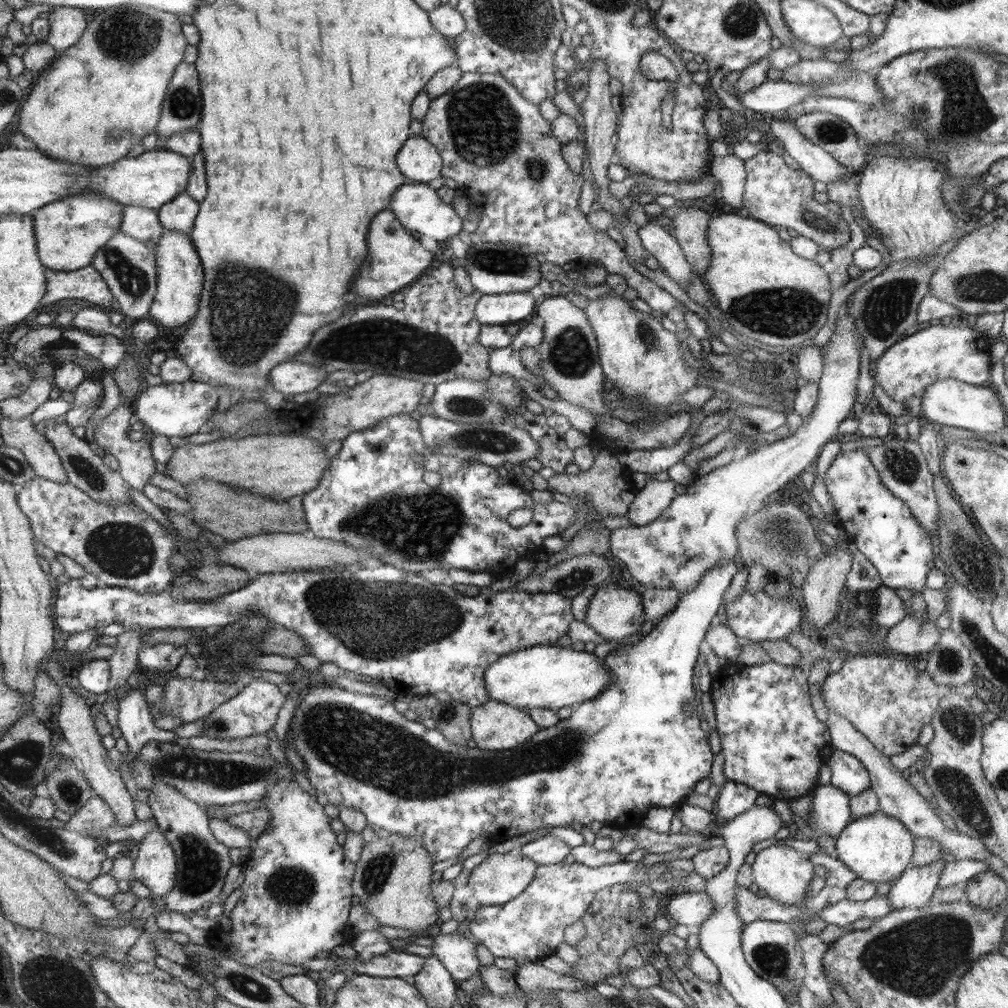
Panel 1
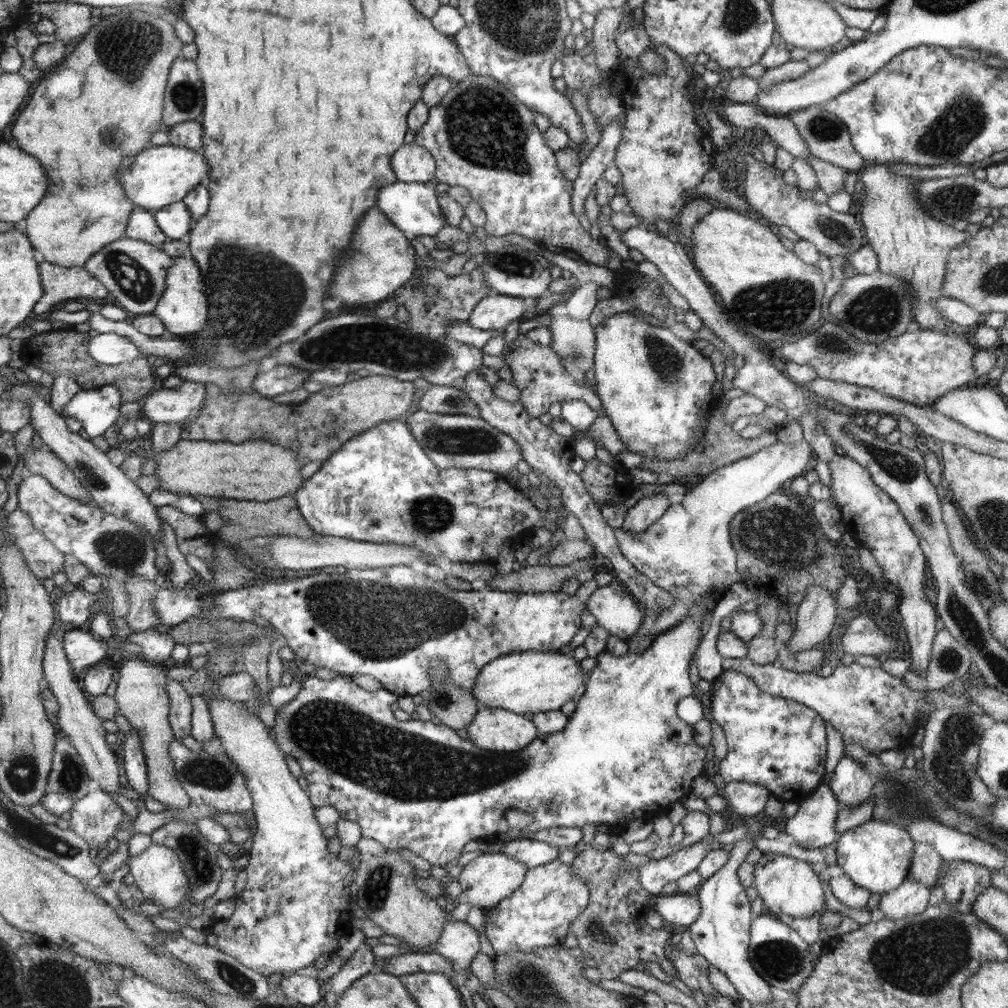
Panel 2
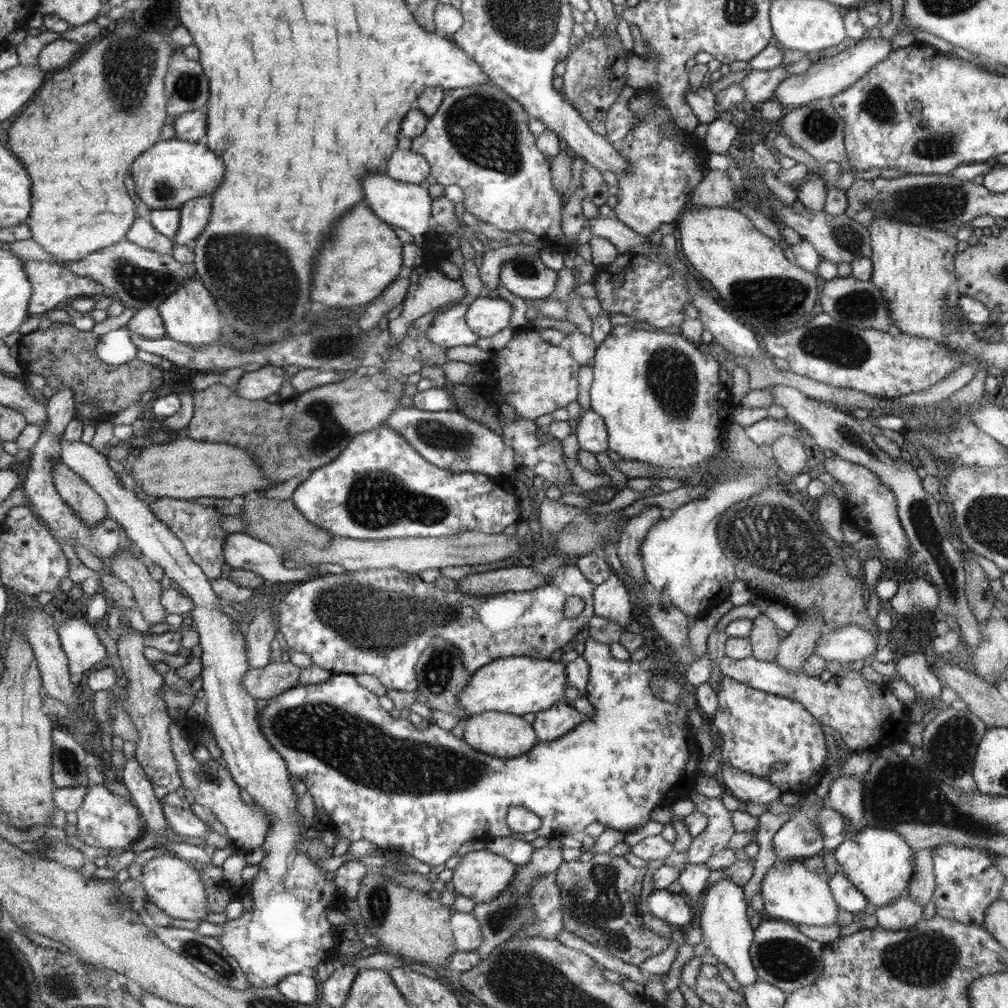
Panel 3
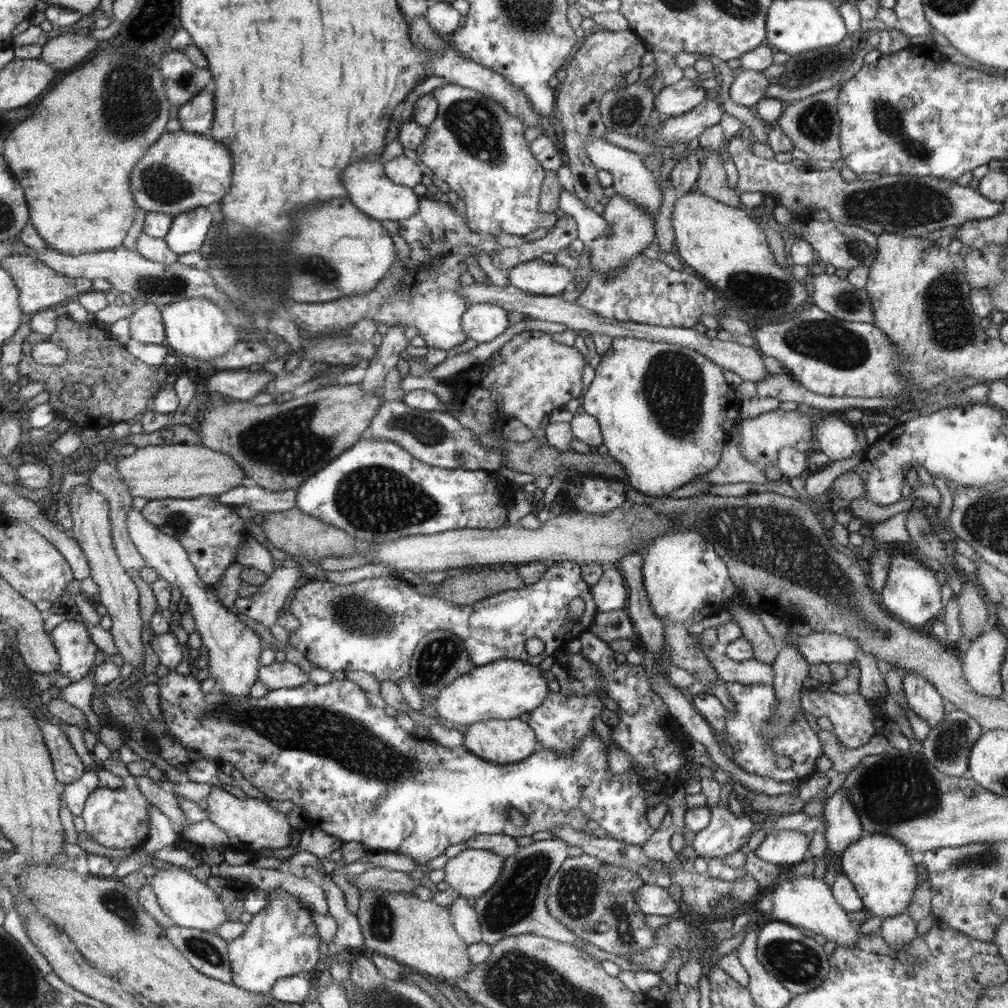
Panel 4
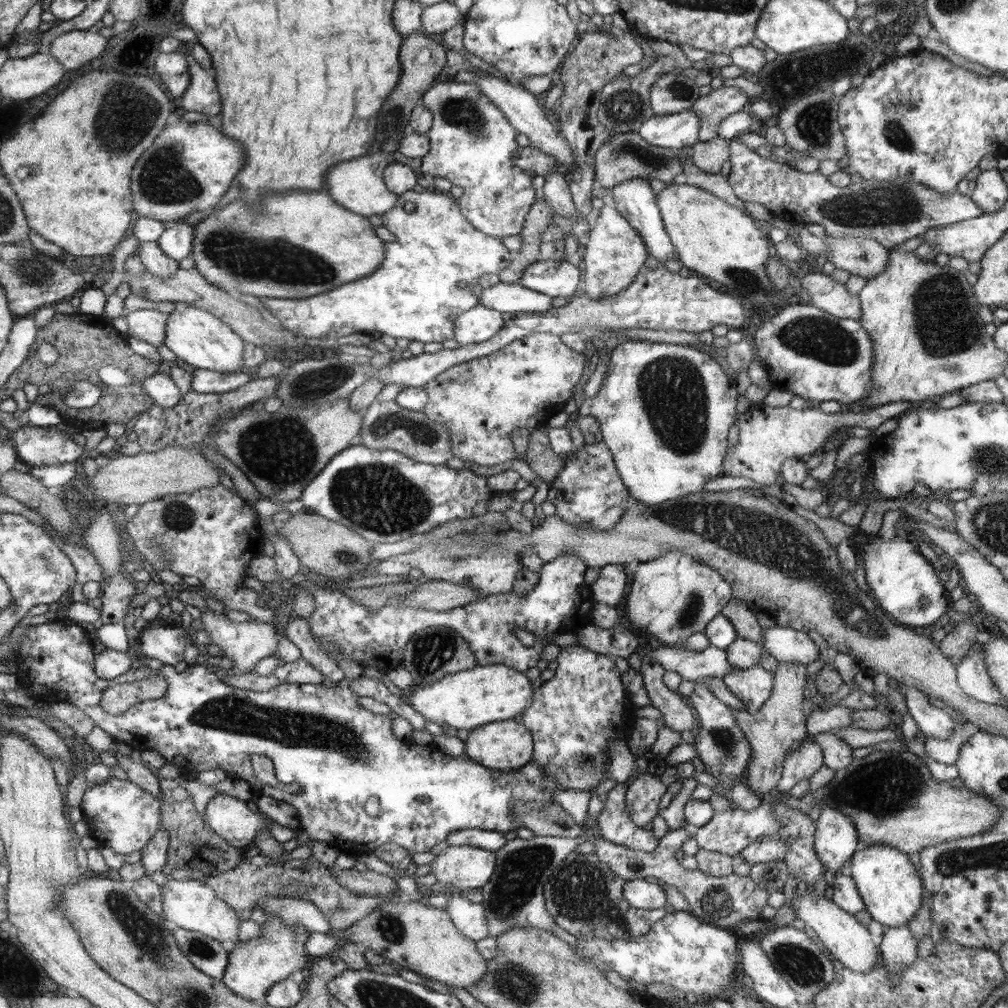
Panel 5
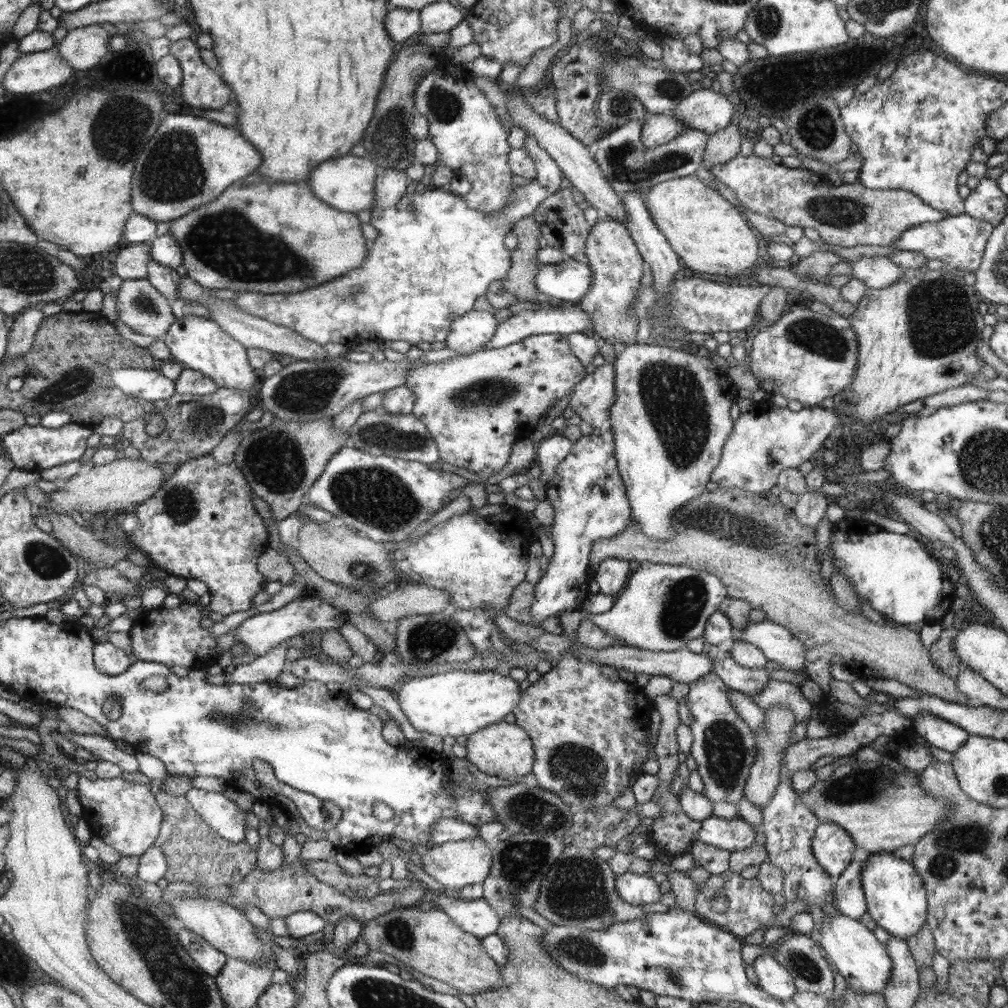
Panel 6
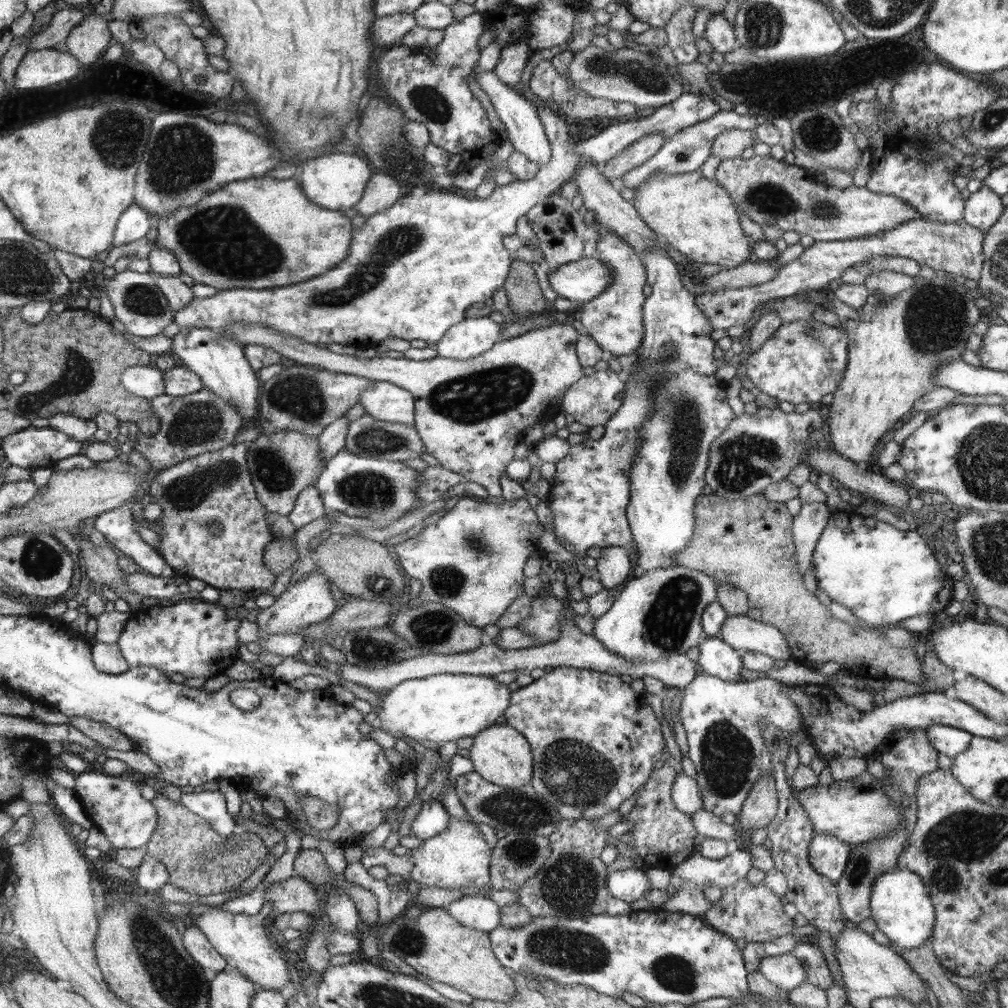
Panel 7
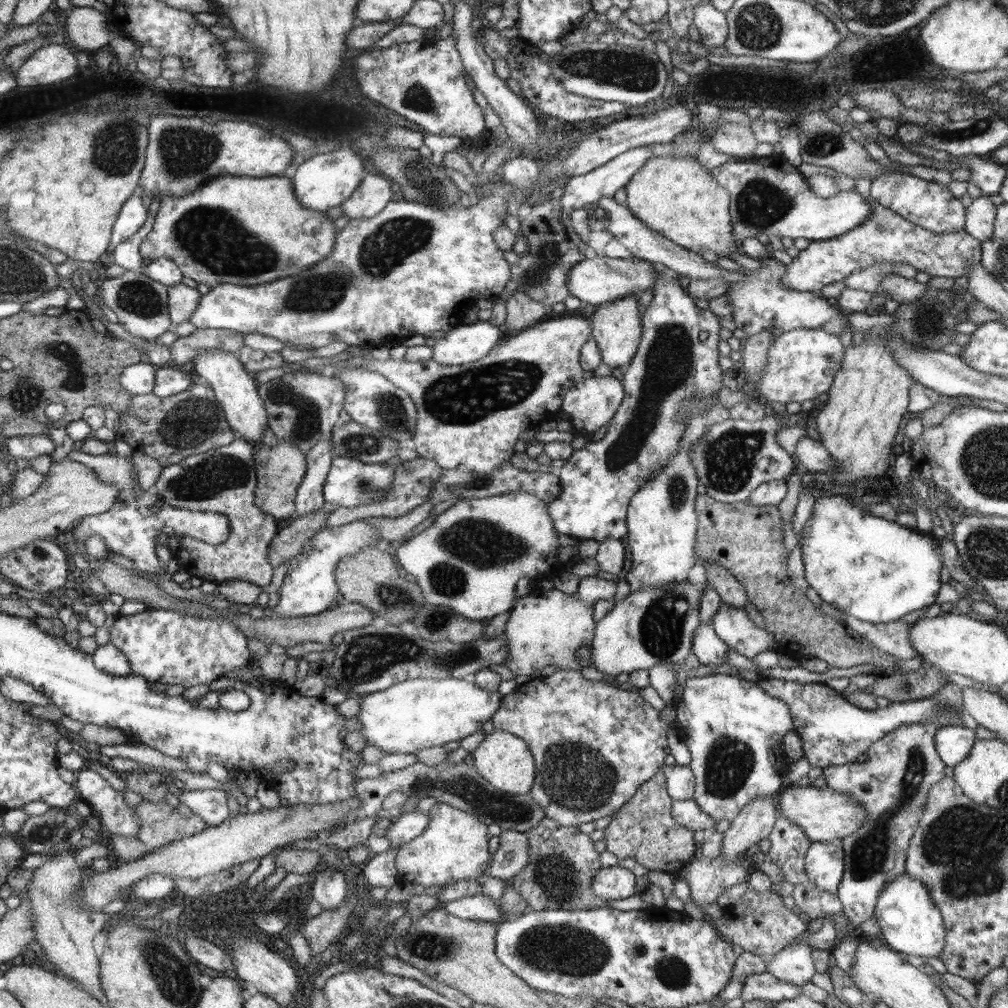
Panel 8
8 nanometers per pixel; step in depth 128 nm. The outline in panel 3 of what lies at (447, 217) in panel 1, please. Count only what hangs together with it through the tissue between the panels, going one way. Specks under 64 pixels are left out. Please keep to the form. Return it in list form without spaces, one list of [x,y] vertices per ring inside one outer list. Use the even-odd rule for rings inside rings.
[[[372,172],[370,176],[364,178],[364,192],[366,193],[365,203],[371,207],[372,211],[376,213],[376,216],[380,217],[380,220],[387,221],[388,224],[392,224],[393,227],[403,228],[414,236],[415,244],[422,246],[426,243],[426,238],[431,237],[428,230],[430,230],[430,218],[432,218],[432,196],[428,194],[428,190],[418,184],[405,183],[404,181],[394,180],[386,173]]]

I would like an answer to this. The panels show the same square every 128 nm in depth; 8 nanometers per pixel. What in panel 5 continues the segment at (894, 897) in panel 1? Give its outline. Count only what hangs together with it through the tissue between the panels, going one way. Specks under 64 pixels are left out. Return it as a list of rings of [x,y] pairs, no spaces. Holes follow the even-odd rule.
[[[908,924],[900,928],[884,928],[882,944],[879,951],[882,953],[886,967],[891,971],[891,978],[898,983],[902,969],[915,963],[917,956],[917,939],[911,932]]]

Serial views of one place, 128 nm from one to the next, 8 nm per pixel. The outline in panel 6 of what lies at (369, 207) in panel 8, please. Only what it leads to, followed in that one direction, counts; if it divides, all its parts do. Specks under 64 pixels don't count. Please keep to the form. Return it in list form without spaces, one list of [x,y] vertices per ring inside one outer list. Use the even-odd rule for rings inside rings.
[[[387,168],[380,170],[375,179],[375,206],[380,208],[394,207],[405,195],[412,180],[404,171]]]

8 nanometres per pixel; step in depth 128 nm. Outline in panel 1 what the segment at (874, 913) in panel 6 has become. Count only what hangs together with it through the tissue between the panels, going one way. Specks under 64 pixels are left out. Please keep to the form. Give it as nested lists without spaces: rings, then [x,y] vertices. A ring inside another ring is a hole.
[[[878,812],[852,820],[842,834],[836,837],[837,859],[842,861],[859,879],[872,884],[894,883],[904,868],[915,856],[914,838],[903,821],[896,817]]]

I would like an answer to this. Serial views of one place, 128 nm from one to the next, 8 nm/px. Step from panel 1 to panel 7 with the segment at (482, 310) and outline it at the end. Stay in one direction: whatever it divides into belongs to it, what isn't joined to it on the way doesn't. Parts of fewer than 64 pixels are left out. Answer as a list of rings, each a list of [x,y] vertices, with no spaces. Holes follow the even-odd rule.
[[[477,314],[455,324],[437,343],[437,356],[468,360],[491,350],[502,340],[503,324]]]

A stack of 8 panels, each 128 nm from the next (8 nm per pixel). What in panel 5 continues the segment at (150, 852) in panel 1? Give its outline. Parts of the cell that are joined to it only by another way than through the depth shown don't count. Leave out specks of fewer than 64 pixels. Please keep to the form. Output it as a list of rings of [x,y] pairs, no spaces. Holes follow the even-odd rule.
[[[169,878],[166,884],[161,887],[161,894],[164,918],[173,921],[177,927],[201,932],[218,940],[222,945],[226,941],[232,941],[236,945],[240,944],[238,938],[240,917],[226,901],[219,900],[215,890],[202,880]]]

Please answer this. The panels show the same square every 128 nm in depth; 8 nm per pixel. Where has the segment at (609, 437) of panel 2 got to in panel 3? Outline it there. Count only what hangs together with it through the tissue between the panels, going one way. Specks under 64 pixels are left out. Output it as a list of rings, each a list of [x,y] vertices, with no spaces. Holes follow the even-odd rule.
[[[588,413],[577,422],[574,434],[578,437],[580,449],[597,455],[607,453],[607,427],[601,417]]]

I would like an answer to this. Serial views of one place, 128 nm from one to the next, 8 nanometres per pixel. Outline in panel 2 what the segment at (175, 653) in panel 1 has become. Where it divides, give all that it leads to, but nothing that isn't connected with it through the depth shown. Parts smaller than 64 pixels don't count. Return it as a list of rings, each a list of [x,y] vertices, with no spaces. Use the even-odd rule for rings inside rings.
[[[152,628],[132,633],[122,642],[134,642],[141,646],[142,652],[137,657],[153,665],[163,666],[165,662],[172,660],[170,654],[174,650],[175,640],[168,632],[163,633]]]

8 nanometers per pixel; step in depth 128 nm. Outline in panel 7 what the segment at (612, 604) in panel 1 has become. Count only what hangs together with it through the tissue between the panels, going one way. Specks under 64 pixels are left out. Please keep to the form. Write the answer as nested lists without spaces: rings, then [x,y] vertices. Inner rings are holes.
[[[609,547],[602,550],[594,570],[598,570],[595,578],[604,584],[604,588],[612,589],[626,583],[628,572],[632,570],[628,550],[624,547]]]

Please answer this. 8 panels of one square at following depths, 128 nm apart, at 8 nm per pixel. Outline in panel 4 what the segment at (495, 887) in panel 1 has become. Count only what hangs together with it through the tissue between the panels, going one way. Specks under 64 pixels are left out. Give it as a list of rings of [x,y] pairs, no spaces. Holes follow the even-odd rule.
[[[466,849],[458,856],[449,858],[444,866],[446,874],[444,881],[450,885],[450,892],[454,896],[464,897],[466,900],[469,897],[477,899],[482,897],[487,891],[491,891],[492,886],[496,885],[496,881],[503,875],[503,857],[497,853],[482,849]]]

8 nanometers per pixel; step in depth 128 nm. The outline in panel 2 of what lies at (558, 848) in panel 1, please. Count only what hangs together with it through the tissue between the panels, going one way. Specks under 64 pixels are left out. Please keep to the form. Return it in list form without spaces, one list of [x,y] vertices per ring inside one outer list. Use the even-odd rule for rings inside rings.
[[[518,838],[506,841],[500,852],[515,857],[516,860],[523,862],[528,868],[542,866],[558,859],[558,847],[552,846],[547,842]]]

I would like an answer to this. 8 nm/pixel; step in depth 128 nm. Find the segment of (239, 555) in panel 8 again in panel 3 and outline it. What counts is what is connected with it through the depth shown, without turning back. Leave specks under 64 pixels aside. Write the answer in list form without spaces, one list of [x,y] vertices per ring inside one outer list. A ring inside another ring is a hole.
[[[162,497],[151,504],[152,512],[155,513],[164,524],[180,541],[183,542],[191,558],[207,576],[211,579],[220,578],[222,566],[226,562],[223,543],[228,534],[222,528],[221,518],[224,516],[214,506],[196,504],[190,500],[178,500],[175,498]]]

